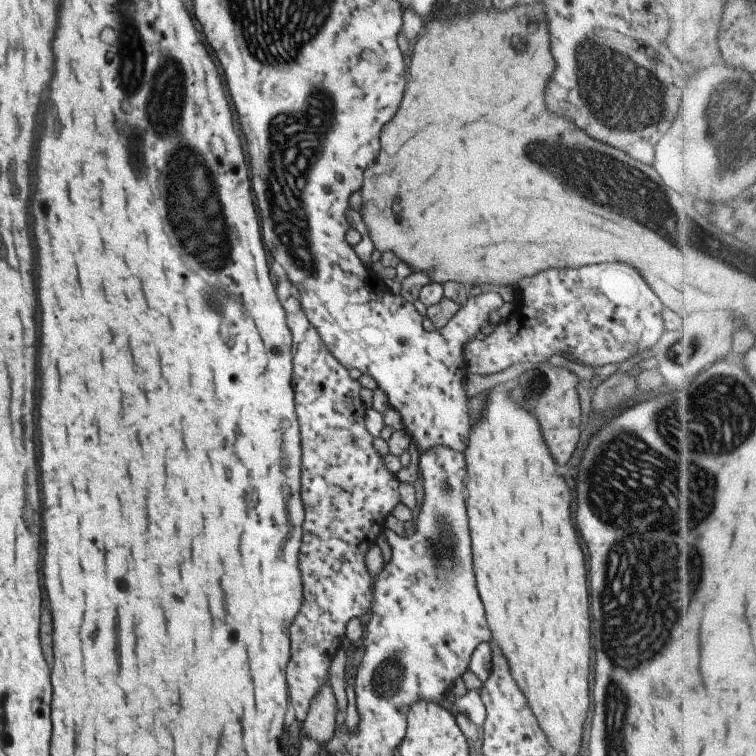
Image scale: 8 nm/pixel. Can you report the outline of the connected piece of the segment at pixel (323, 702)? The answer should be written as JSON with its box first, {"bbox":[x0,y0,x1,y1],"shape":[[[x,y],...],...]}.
{"bbox":[298,682,337,743],"shape":[[[327,682],[320,687],[309,703],[307,716],[299,726],[298,737],[304,734],[319,743],[326,743],[334,731],[335,714],[337,714],[335,699]]]}

